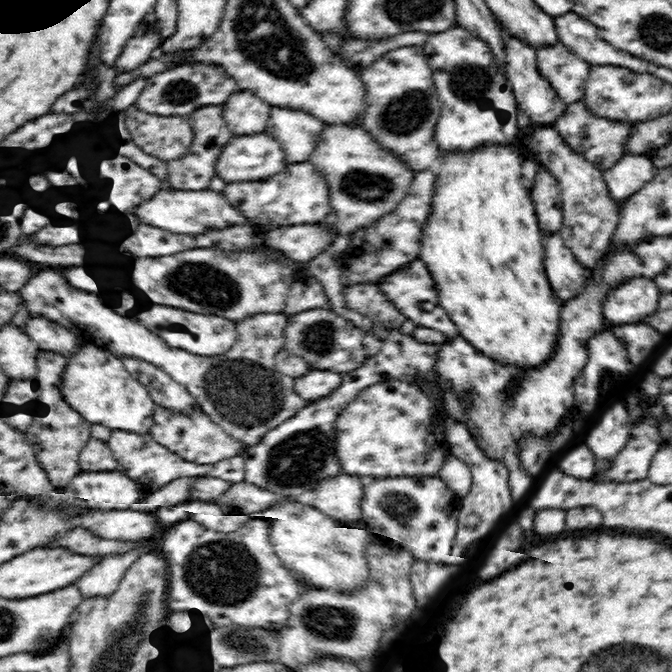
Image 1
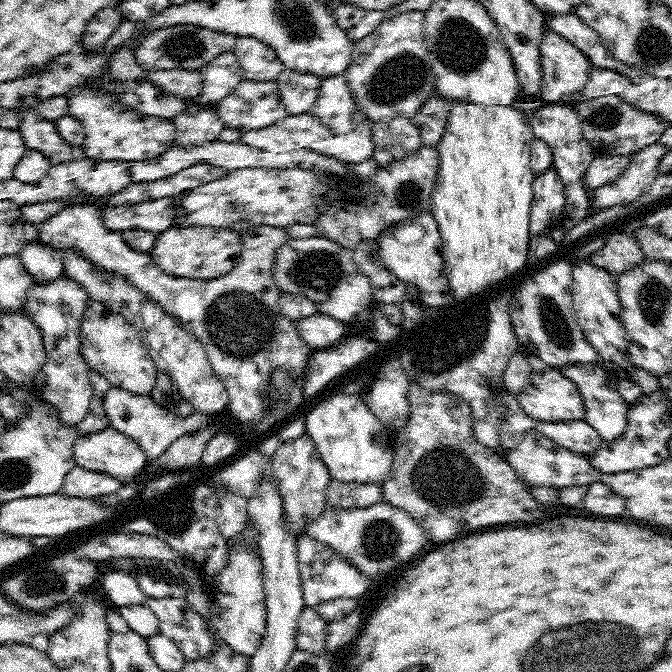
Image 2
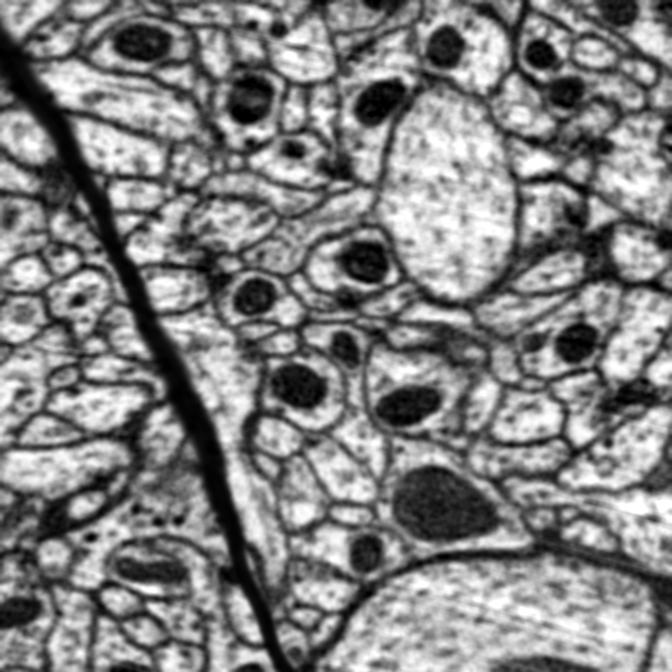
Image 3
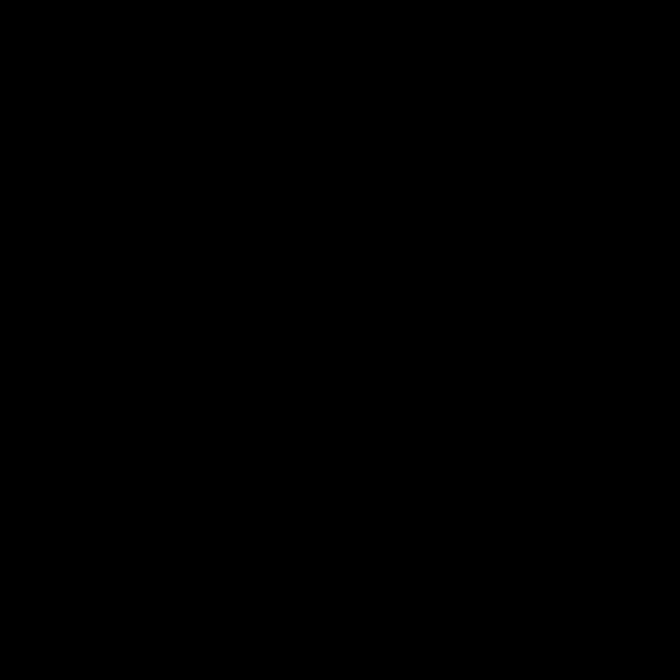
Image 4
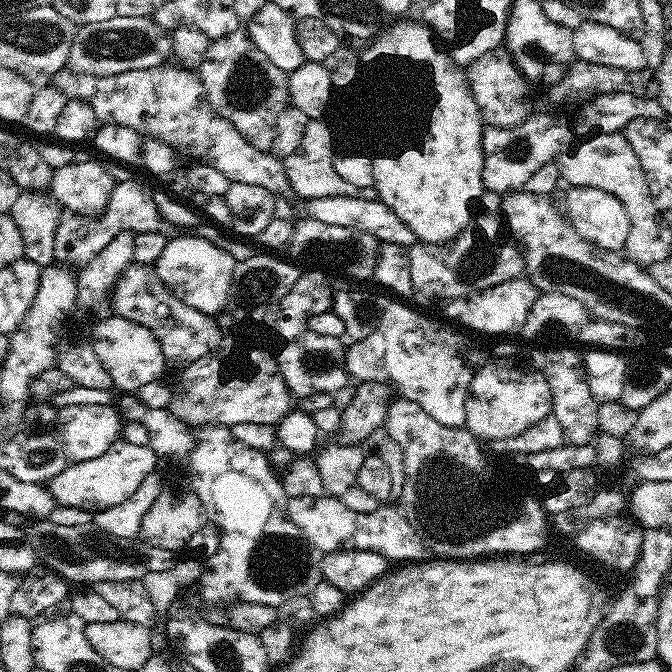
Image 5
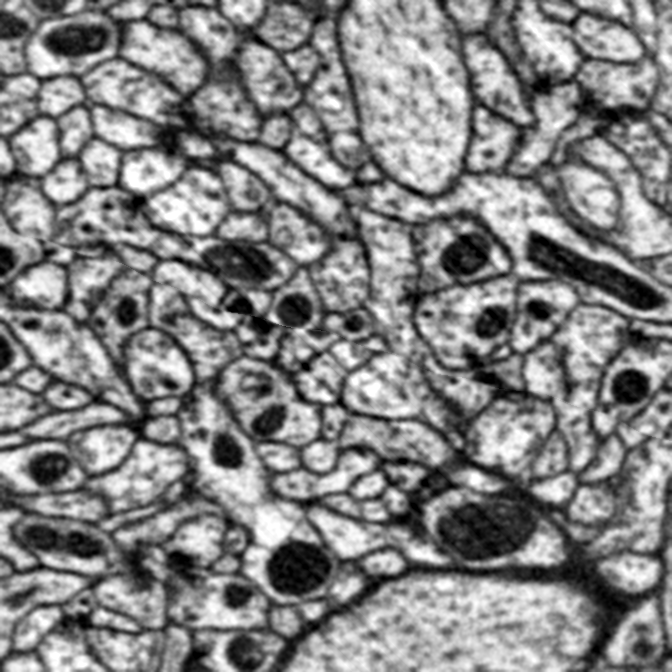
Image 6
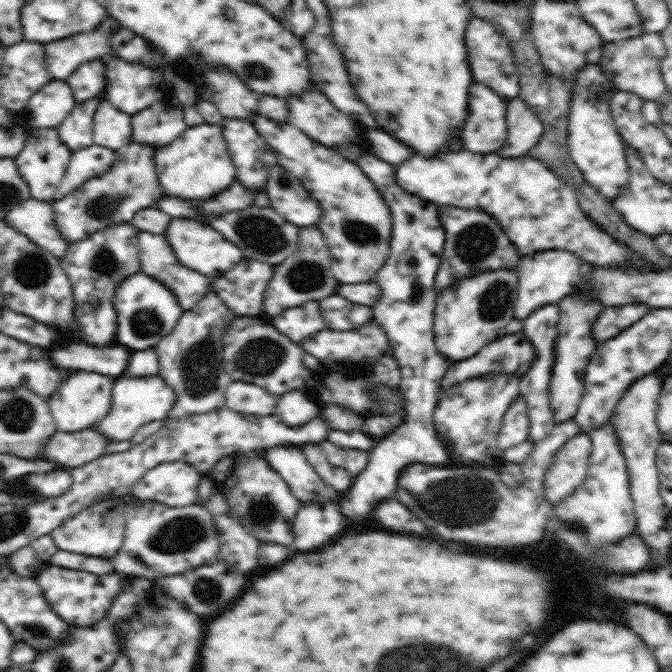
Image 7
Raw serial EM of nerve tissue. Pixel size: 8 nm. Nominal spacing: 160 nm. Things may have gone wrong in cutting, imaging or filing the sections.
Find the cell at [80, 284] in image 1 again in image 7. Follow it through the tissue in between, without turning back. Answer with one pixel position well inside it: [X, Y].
[191, 168]

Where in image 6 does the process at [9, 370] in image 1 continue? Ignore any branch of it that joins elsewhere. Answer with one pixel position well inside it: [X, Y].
[0, 249]

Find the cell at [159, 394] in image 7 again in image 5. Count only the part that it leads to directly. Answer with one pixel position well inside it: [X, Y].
[101, 485]

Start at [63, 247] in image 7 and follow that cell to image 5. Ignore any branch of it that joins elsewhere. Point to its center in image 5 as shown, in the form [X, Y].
[8, 296]

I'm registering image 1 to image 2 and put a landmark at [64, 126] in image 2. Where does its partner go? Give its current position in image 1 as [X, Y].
[52, 179]

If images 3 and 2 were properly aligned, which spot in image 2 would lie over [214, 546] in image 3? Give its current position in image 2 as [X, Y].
[192, 552]

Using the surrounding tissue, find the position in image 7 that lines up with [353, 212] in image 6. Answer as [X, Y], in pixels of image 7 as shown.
[366, 186]

